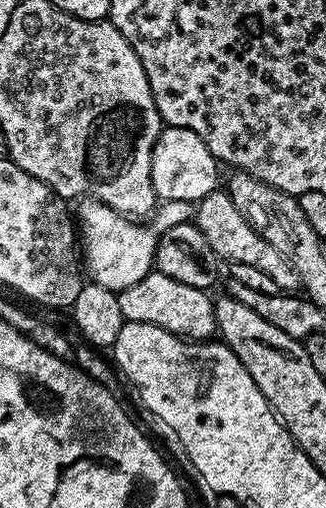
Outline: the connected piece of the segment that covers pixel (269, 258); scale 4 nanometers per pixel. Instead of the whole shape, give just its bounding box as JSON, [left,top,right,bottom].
[192,192,299,292]

